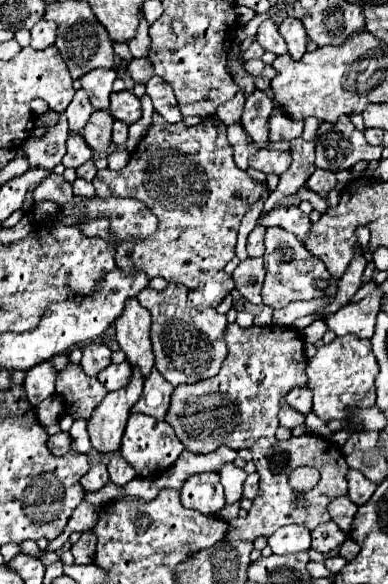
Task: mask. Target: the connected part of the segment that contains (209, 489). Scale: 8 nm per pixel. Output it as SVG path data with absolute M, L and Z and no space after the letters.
M214 472L190 476L184 482L180 494L182 494L184 508L198 510L210 518L216 518L224 508L224 490L218 474Z

